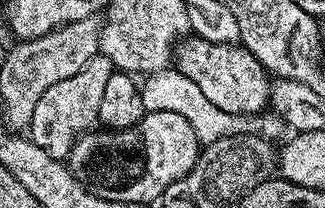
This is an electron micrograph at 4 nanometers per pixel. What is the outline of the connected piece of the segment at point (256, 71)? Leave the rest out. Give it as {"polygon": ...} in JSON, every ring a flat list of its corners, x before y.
{"polygon":[[189,37,184,43,179,51,179,69,187,77,191,77,191,81,195,81,199,89,203,89,203,95,207,97,207,101,211,101,211,105,226,113,245,116,264,112,270,106,270,72,266,71,264,65,245,46,218,43,204,37]]}

